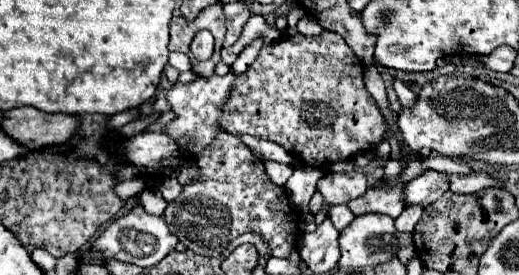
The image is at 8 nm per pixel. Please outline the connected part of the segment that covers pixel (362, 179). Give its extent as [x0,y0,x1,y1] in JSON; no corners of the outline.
[317,171,367,205]

